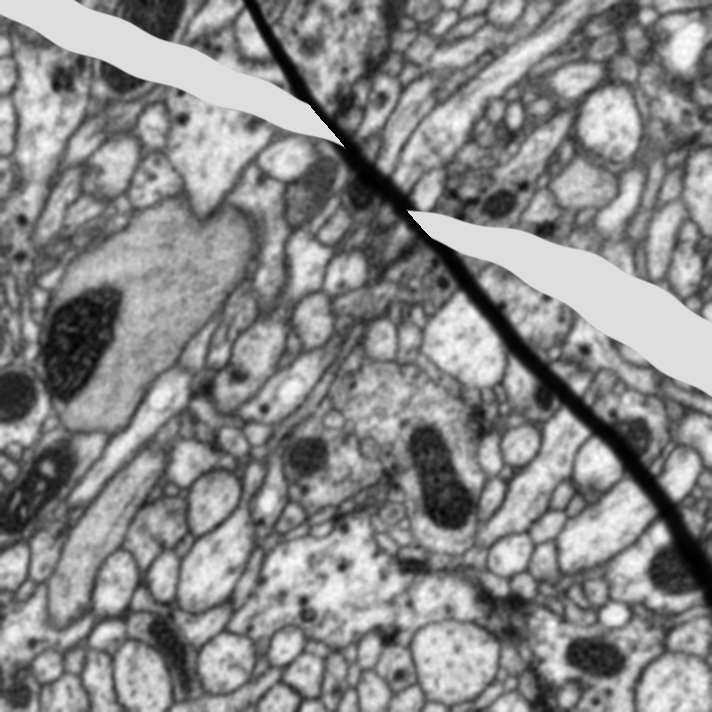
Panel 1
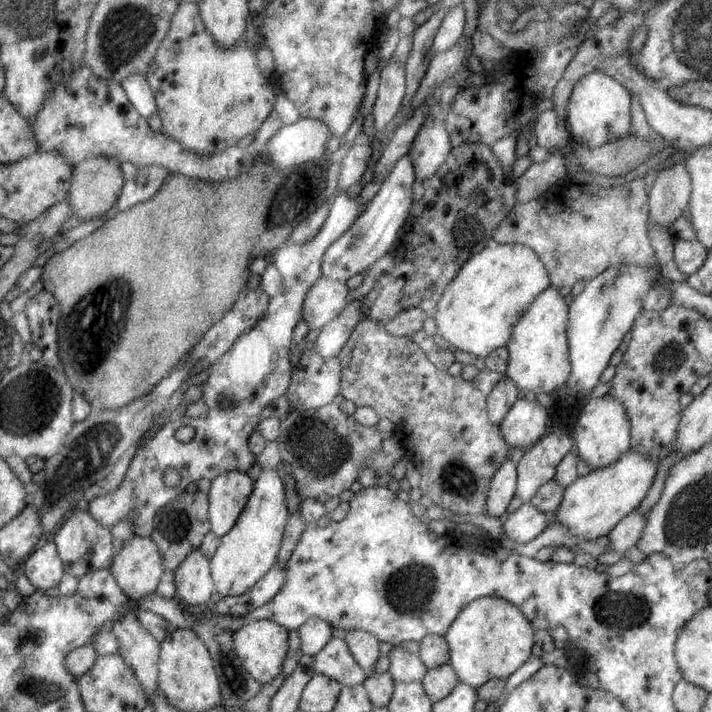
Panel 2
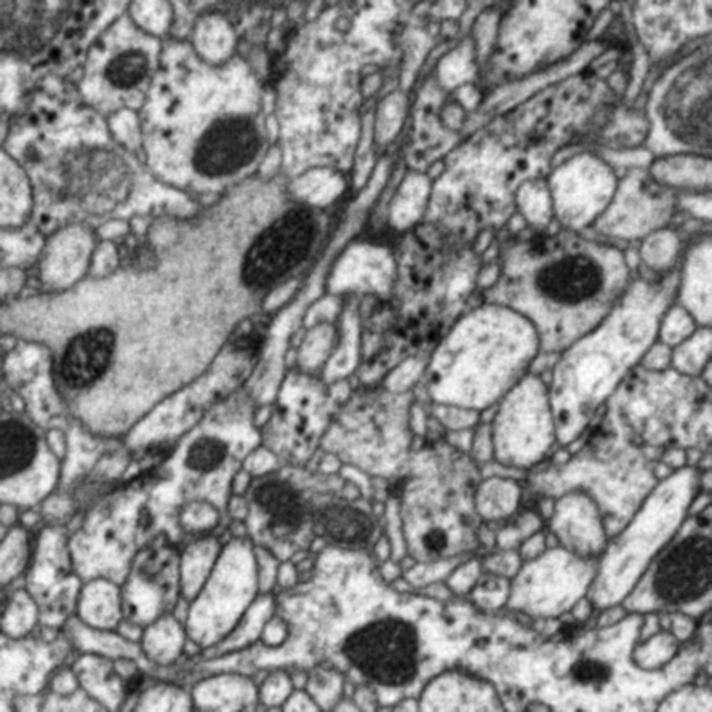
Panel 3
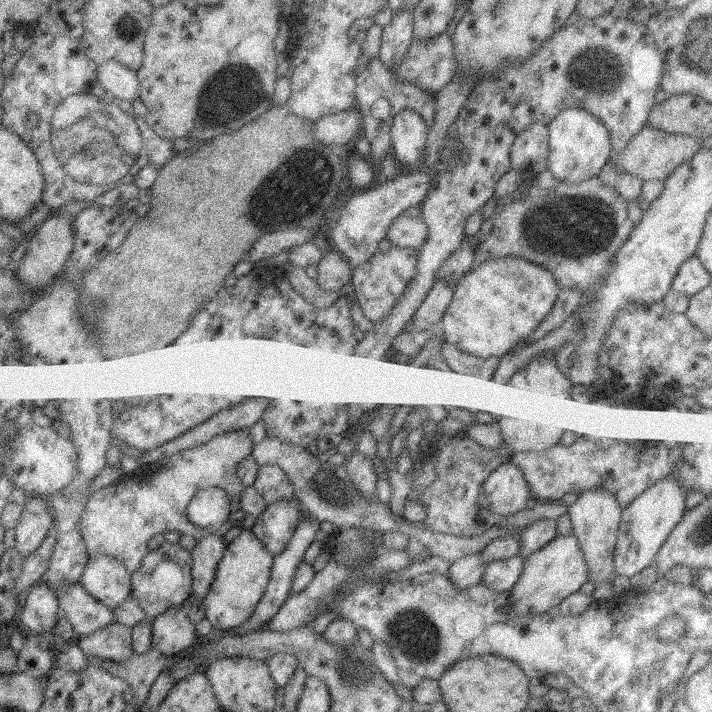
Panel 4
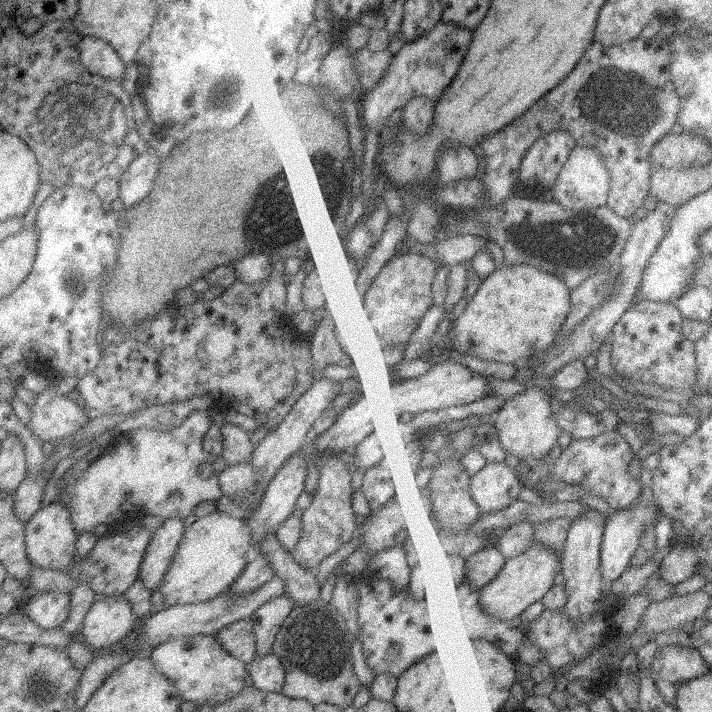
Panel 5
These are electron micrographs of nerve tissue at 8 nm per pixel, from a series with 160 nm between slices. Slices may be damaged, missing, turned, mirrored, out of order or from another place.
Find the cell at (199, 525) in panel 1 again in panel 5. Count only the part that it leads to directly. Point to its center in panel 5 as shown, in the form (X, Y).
(155, 563)

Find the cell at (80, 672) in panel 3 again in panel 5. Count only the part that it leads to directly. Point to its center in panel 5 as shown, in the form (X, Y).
(50, 610)

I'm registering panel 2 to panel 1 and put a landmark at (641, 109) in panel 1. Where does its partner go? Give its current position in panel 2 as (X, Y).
(633, 83)

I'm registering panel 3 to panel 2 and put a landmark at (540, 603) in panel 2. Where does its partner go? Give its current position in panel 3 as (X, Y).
(513, 665)

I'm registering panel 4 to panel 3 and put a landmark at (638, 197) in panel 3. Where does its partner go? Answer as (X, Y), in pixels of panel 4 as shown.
(645, 140)

